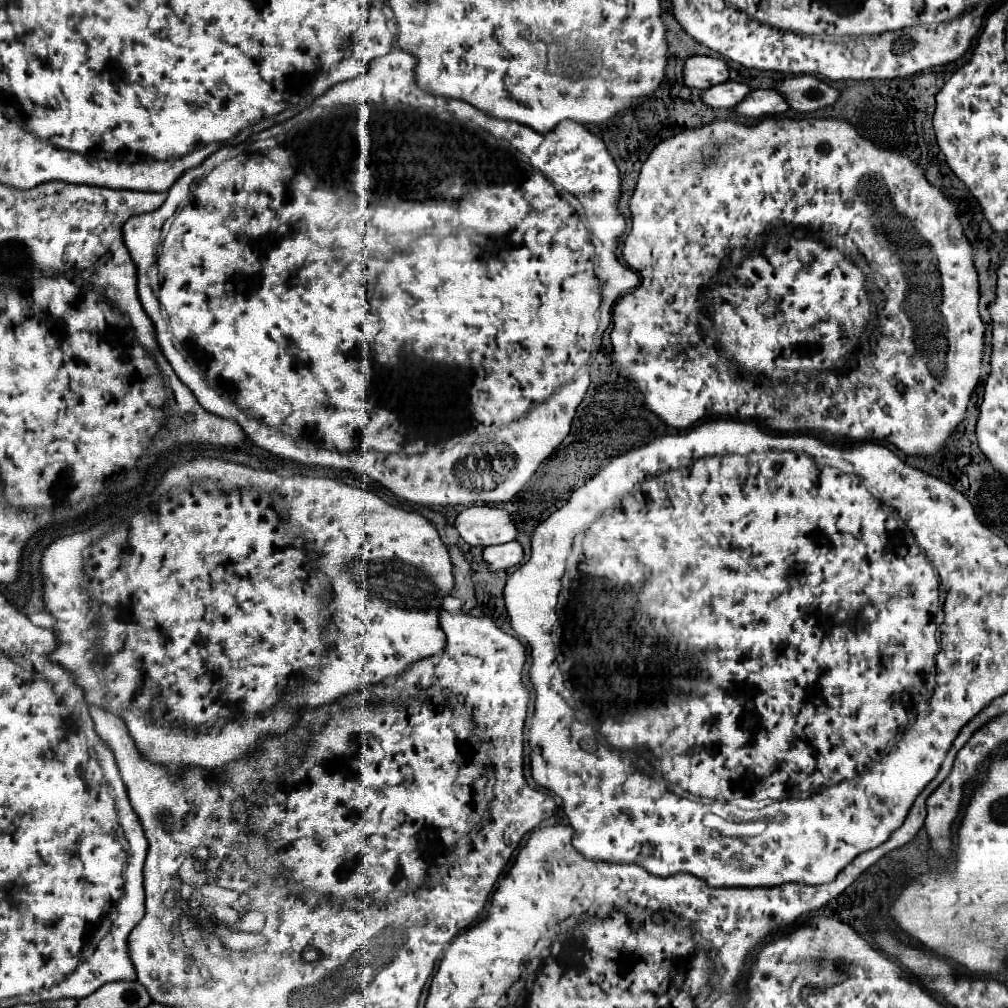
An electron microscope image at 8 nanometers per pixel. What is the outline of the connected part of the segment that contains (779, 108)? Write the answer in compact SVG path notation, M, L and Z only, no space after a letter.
M756 89L746 95L746 99L732 111L744 117L762 117L762 115L780 115L788 111L788 103L774 89Z

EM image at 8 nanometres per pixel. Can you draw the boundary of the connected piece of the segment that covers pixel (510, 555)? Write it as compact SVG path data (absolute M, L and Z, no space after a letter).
M518 541L486 547L484 553L482 553L482 559L484 559L484 563L486 563L486 567L490 571L500 571L500 569L516 567L516 565L520 565L522 557L524 557L524 551L522 551Z

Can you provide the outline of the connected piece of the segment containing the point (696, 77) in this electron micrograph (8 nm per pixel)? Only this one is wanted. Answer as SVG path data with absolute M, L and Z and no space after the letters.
M692 55L684 63L684 83L696 89L708 89L712 85L728 81L728 65L718 57Z

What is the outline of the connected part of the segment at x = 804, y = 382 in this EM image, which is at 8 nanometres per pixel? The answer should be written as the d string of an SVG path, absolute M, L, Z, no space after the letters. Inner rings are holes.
M732 119L712 121L710 125L704 125L700 129L688 129L686 133L678 133L678 137L670 137L654 147L654 151L642 165L636 191L630 199L630 211L632 231L624 239L622 255L626 263L634 271L638 271L640 283L626 297L621 297L616 302L610 339L614 345L616 365L628 373L628 379L640 385L646 397L646 405L650 405L650 409L654 409L654 413L658 413L658 417L662 417L668 425L684 429L708 417L731 415L743 421L757 420L758 425L778 431L812 429L824 433L832 441L876 441L890 443L906 455L934 455L942 449L952 431L962 423L970 395L980 379L980 359L984 351L984 323L978 313L978 275L972 263L972 249L966 241L966 235L962 233L954 203L944 197L936 187L932 187L926 181L922 167L910 161L906 155L878 149L872 141L860 137L850 123L840 119L764 119L758 123L758 127L744 127L742 123ZM864 183L874 185L872 191L864 189ZM784 225L791 229L813 232L823 245L816 243L806 233L784 233L778 241L777 231ZM770 232L773 232L771 245L757 241L760 238L767 241L771 236ZM924 243L926 251L918 251ZM901 259L920 261L924 297L928 299L926 315L922 315L920 311L918 317L912 317L904 311L904 303L912 287L910 279L920 277L908 277L912 265ZM872 309L875 317L871 325L866 325L866 313L872 313Z

